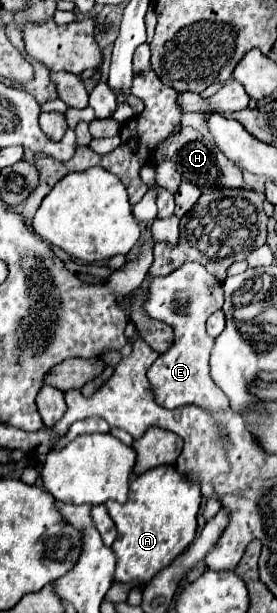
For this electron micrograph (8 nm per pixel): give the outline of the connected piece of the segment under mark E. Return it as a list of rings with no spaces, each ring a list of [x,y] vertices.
[[[186,263],[182,269],[166,277],[154,277],[150,287],[150,297],[146,301],[146,313],[152,319],[160,319],[174,329],[174,345],[162,353],[148,371],[148,379],[154,387],[156,401],[166,409],[176,409],[180,405],[196,405],[206,409],[210,415],[228,409],[226,395],[214,383],[210,375],[210,353],[214,347],[214,337],[206,333],[206,319],[214,313],[216,305],[222,305],[224,293],[222,283],[210,277],[206,269],[198,263]]]

